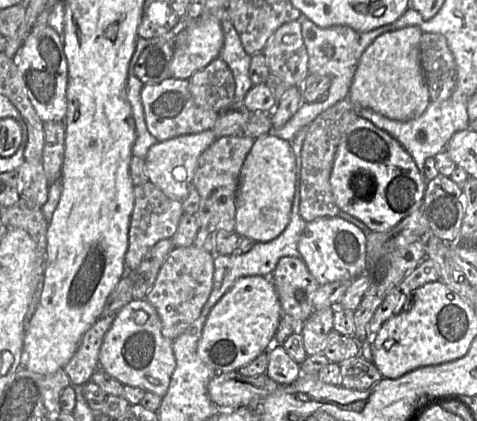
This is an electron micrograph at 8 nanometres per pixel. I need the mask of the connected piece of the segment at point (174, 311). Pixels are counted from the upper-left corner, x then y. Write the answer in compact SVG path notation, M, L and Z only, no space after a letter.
M191 245L175 247L164 260L145 298L158 313L164 337L174 341L199 317L213 287L214 254Z

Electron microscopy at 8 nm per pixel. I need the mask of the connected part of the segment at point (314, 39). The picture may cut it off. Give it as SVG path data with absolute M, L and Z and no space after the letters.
M303 14L298 19L301 24L302 37L308 54L308 69L312 75L328 76L331 81L326 95L314 103L302 103L293 117L281 128L273 129L268 134L292 142L299 131L309 126L321 113L331 108L338 102L348 99L349 89L352 84L360 58L365 50L384 32L390 29L386 25L369 32L357 32L348 26L333 26L321 28L314 24Z

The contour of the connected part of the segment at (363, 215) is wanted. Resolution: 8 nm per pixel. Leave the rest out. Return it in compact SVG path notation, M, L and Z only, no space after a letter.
M359 117L342 135L330 185L339 209L363 222L372 232L388 232L422 207L427 181L411 155L387 132Z

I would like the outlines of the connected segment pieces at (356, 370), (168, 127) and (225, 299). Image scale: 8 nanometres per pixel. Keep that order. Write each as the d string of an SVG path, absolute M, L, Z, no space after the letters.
M357 355L339 363L341 386L354 390L367 390L383 376L375 364Z
M168 78L158 84L144 84L141 100L148 131L158 141L212 129L219 113L199 106L189 90L188 79Z
M241 277L209 312L197 344L198 355L215 373L238 371L276 343L273 338L281 316L281 304L271 278Z

